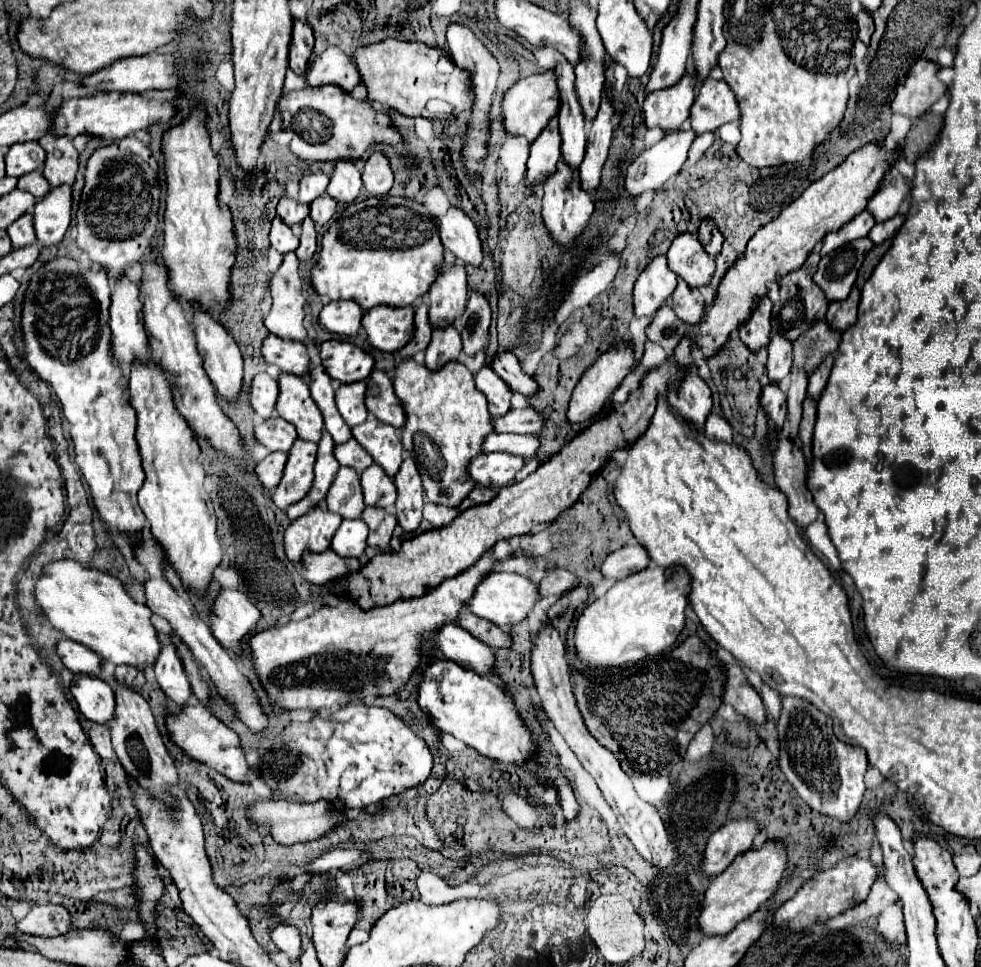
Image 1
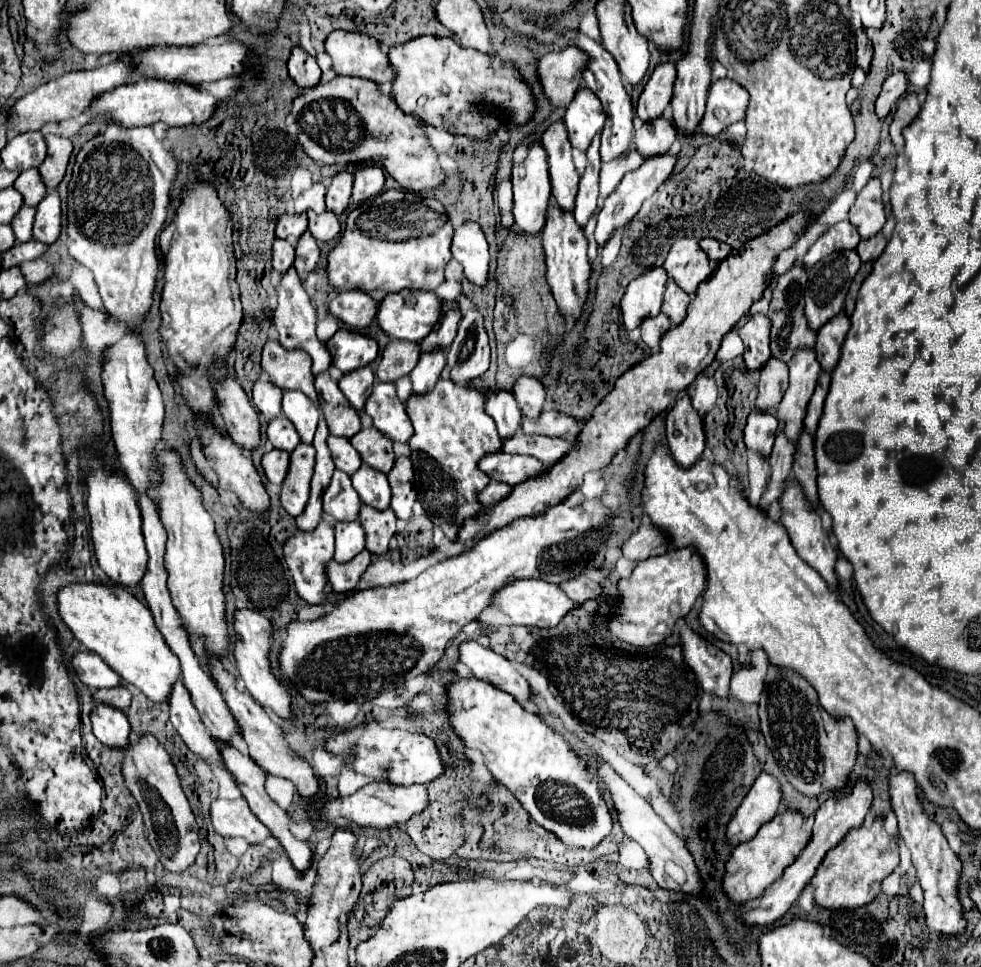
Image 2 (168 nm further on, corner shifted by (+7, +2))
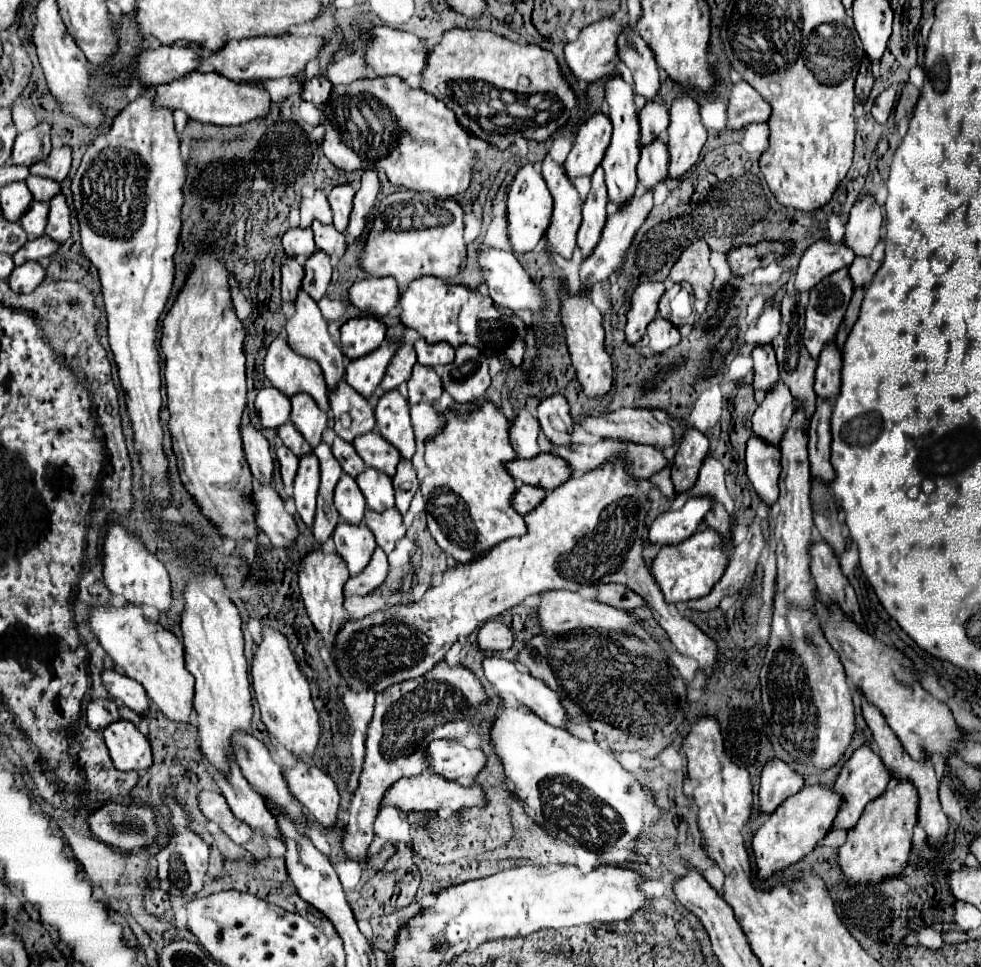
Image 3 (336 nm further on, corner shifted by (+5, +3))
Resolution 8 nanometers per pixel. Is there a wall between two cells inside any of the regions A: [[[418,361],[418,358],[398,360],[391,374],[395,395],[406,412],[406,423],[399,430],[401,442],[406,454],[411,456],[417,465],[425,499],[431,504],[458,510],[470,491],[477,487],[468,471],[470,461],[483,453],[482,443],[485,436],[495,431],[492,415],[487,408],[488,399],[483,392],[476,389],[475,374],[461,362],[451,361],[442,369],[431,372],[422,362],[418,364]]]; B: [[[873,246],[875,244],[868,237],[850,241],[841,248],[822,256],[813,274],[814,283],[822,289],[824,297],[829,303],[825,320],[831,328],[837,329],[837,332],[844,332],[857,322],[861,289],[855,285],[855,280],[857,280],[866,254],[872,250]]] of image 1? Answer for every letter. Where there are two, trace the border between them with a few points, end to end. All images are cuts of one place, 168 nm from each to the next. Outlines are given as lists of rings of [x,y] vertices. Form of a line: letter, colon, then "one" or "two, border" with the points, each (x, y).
A: one
B: two, border (854, 284), (844, 299), (834, 300), (829, 303)

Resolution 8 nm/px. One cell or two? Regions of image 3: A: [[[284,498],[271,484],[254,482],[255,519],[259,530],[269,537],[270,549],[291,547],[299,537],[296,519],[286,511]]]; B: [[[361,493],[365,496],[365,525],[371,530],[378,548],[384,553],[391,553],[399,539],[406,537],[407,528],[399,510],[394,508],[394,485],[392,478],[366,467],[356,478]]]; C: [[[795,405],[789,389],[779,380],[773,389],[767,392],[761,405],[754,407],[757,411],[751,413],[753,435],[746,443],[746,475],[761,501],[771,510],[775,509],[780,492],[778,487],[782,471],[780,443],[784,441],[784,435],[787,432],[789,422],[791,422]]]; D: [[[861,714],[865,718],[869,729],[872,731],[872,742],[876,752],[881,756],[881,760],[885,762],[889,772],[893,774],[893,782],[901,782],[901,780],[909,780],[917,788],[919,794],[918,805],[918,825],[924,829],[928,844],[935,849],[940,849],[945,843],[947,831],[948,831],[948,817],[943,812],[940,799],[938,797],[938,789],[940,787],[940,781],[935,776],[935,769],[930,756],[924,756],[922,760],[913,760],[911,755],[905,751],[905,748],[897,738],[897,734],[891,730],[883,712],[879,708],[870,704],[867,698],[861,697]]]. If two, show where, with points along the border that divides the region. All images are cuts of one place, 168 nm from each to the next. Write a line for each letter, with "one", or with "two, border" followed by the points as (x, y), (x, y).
A: one
B: two, border (366, 508), (375, 512), (383, 512), (393, 508)
C: two, border (752, 436), (766, 442), (779, 448)
D: one

